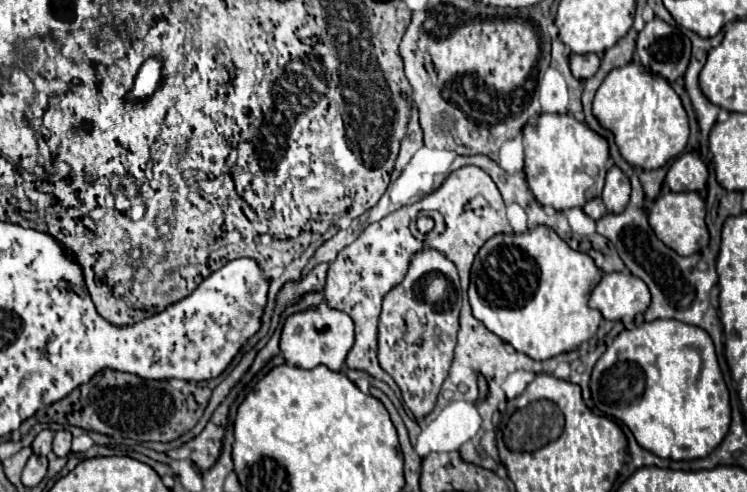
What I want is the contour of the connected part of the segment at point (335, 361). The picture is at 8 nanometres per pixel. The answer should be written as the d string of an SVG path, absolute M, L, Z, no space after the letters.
M310 307L306 311L292 313L286 317L280 335L280 351L286 363L302 369L314 369L322 363L332 371L340 371L352 345L354 345L354 321L348 317L348 313L340 313L340 309L320 311L318 307Z

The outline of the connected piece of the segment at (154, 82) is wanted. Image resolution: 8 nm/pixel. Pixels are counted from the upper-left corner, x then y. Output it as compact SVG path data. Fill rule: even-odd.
M148 59L142 69L138 71L136 75L136 81L134 81L134 89L128 93L128 97L134 97L134 99L144 99L148 95L154 93L154 89L158 87L160 83L160 61L158 59Z

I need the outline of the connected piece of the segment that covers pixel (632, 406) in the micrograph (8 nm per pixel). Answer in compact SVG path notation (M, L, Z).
M656 319L632 331L624 329L596 361L590 389L592 401L602 413L622 421L640 447L662 459L690 461L706 457L722 443L730 427L728 389L718 367L712 339L704 329L676 319Z

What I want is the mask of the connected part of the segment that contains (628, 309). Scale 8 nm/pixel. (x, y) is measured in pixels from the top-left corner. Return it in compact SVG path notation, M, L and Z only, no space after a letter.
M608 273L590 295L590 307L598 309L608 321L622 321L626 329L634 327L634 317L650 305L650 291L640 277L626 273Z

